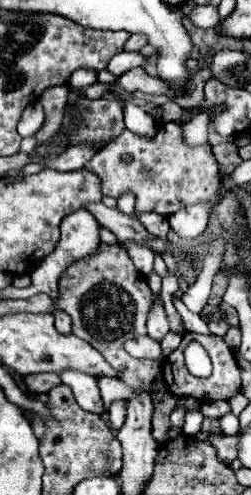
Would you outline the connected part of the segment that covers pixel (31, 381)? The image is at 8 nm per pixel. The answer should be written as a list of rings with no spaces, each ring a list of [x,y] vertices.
[[[35,373],[35,375],[25,377],[25,385],[33,393],[47,393],[49,389],[53,389],[59,383],[61,383],[61,379],[57,373]]]

